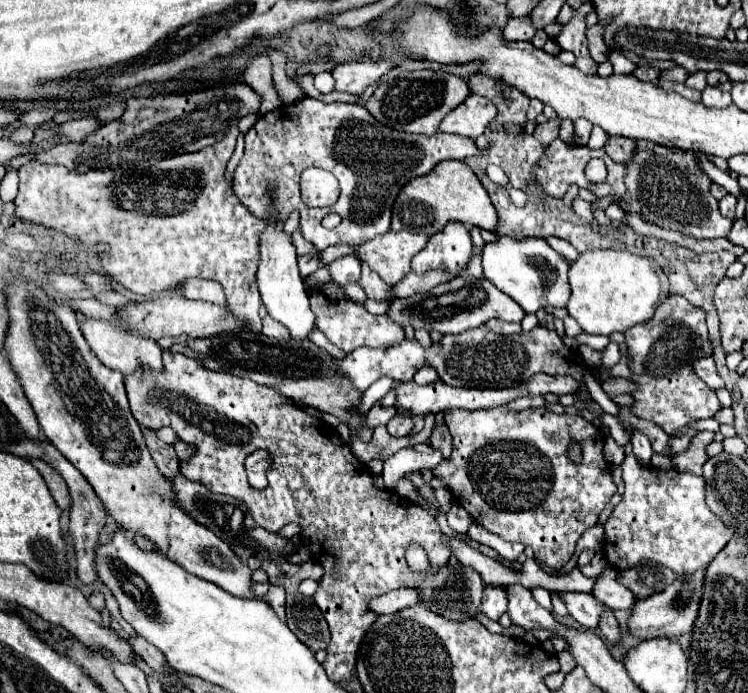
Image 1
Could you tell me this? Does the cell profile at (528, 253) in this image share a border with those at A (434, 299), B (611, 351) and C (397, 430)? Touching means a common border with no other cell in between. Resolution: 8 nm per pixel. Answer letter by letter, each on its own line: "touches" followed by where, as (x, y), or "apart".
A: touches (505, 293)
B: apart
C: apart

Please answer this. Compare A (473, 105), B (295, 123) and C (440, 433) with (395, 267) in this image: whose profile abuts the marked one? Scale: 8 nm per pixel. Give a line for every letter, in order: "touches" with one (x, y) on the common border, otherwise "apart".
A: apart
B: touches (373, 237)
C: apart

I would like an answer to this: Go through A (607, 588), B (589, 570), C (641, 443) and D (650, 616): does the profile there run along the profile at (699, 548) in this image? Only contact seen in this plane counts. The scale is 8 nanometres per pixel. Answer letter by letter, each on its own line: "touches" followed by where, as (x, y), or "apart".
A: touches (612, 567)
B: touches (604, 556)
C: touches (636, 457)
D: touches (693, 571)

